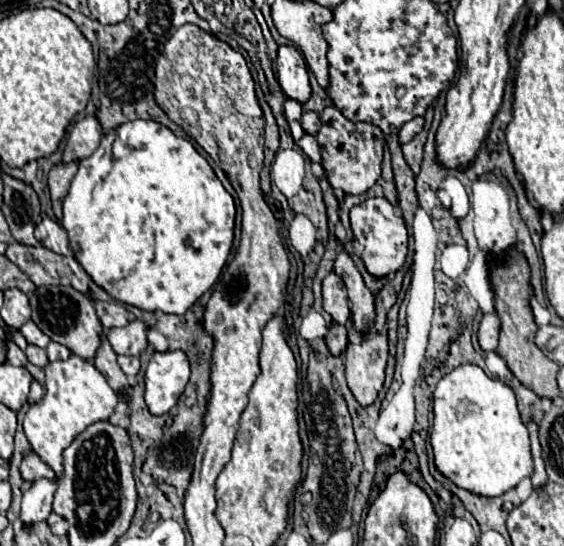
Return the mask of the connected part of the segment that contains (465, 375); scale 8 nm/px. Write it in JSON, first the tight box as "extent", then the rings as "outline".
{"extent":[430,364,534,496],"outline":[[[462,364],[444,376],[434,392],[434,422],[430,432],[436,468],[456,486],[482,496],[500,496],[512,490],[524,476],[532,476],[534,462],[530,454],[528,430],[520,420],[514,392],[500,380],[488,378],[482,368]]]}

